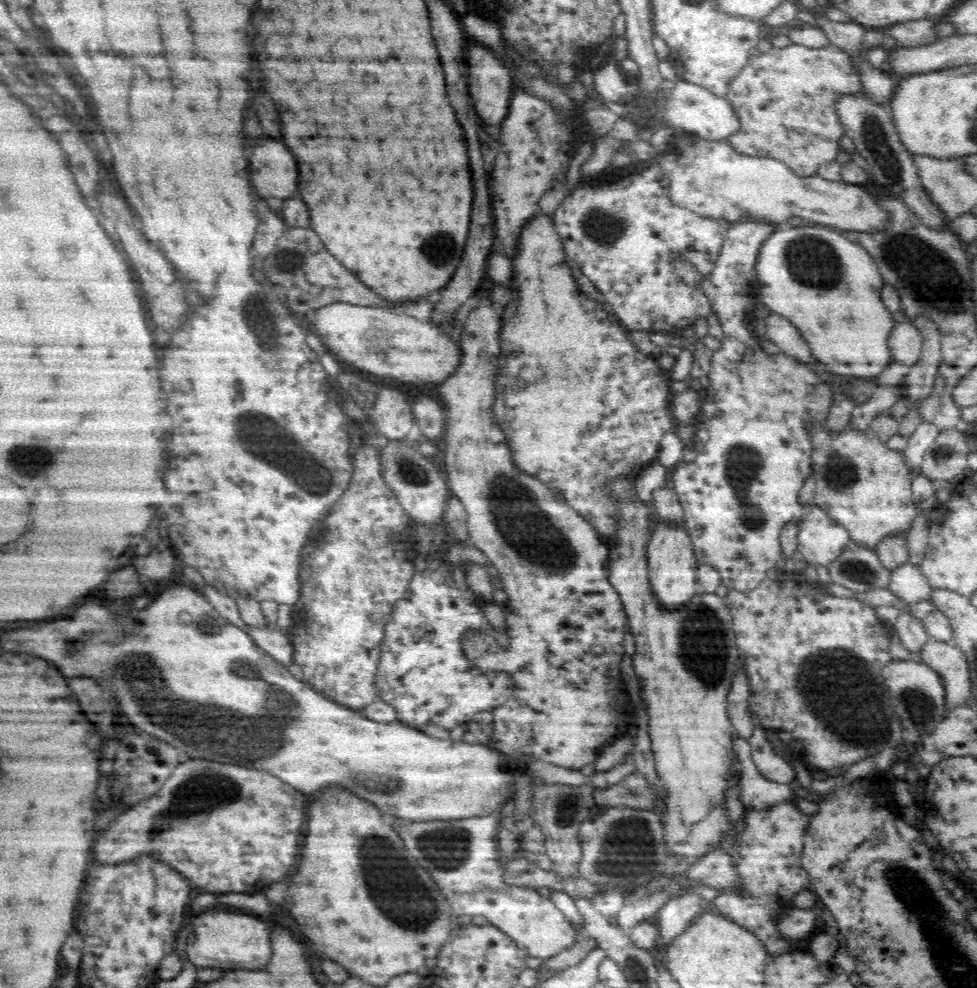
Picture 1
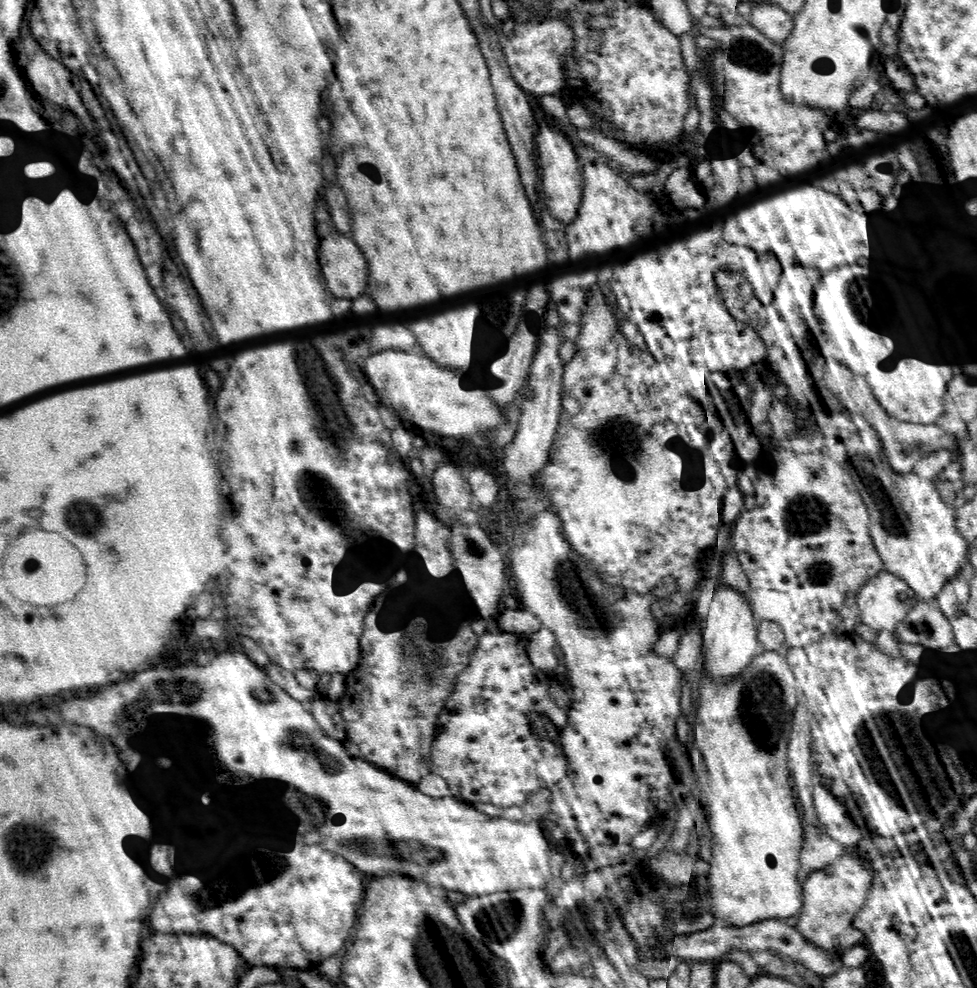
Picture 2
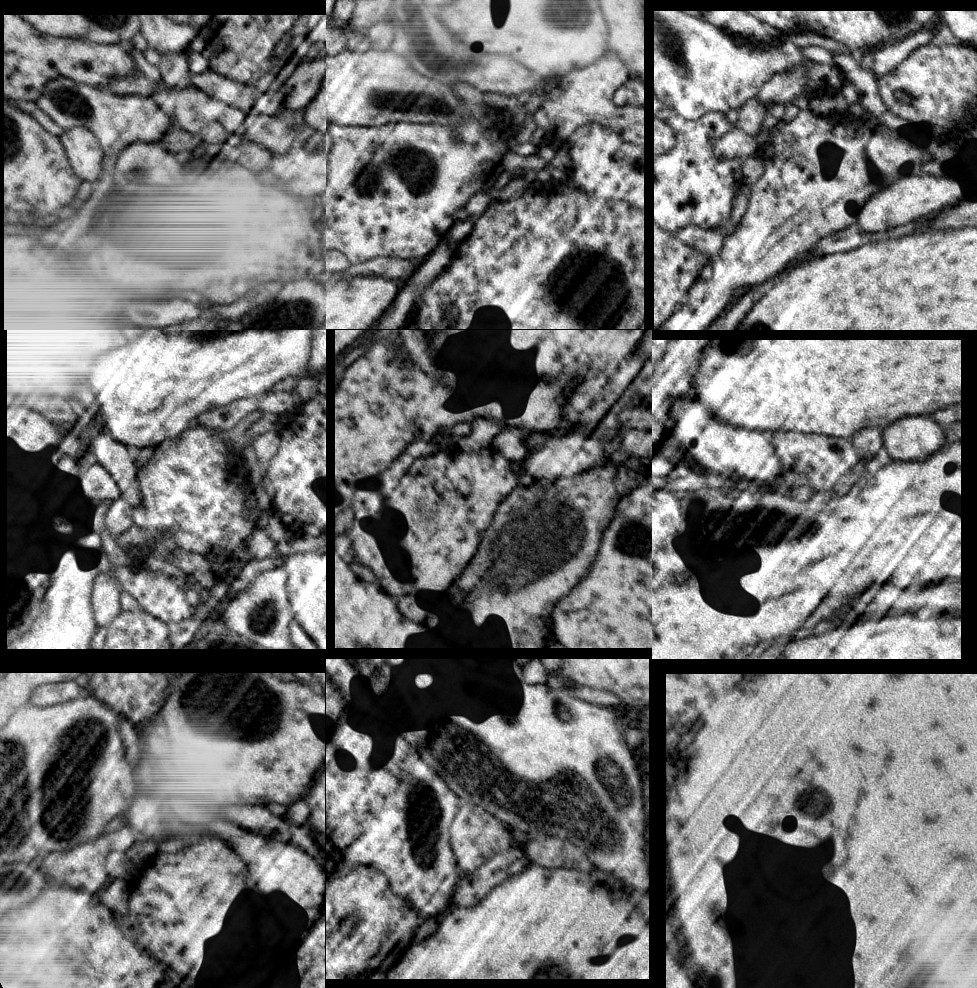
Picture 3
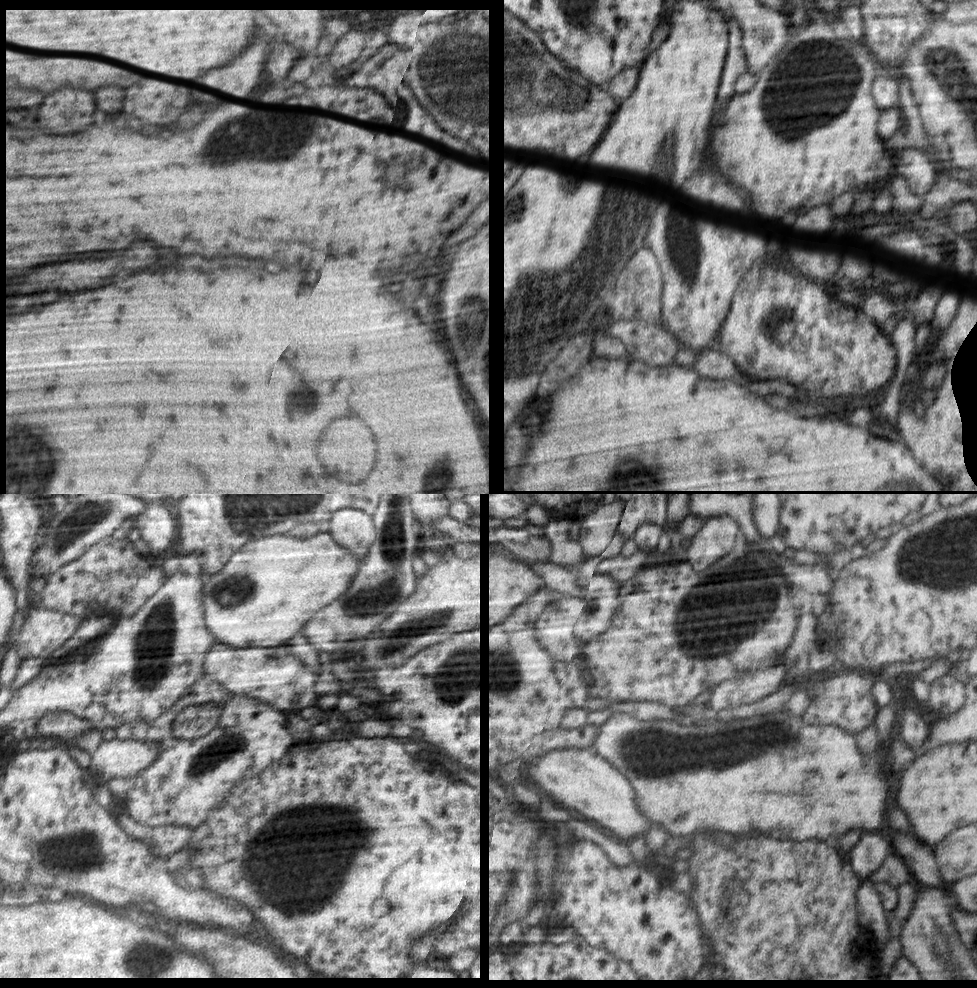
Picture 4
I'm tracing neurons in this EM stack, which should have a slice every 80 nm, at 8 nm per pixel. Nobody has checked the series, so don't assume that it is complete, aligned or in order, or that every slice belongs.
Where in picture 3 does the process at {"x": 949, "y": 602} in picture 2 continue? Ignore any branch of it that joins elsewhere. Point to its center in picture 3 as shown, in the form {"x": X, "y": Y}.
{"x": 301, "y": 86}

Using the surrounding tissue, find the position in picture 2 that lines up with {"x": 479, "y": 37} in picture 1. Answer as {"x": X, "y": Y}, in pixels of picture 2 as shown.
{"x": 551, "y": 134}

